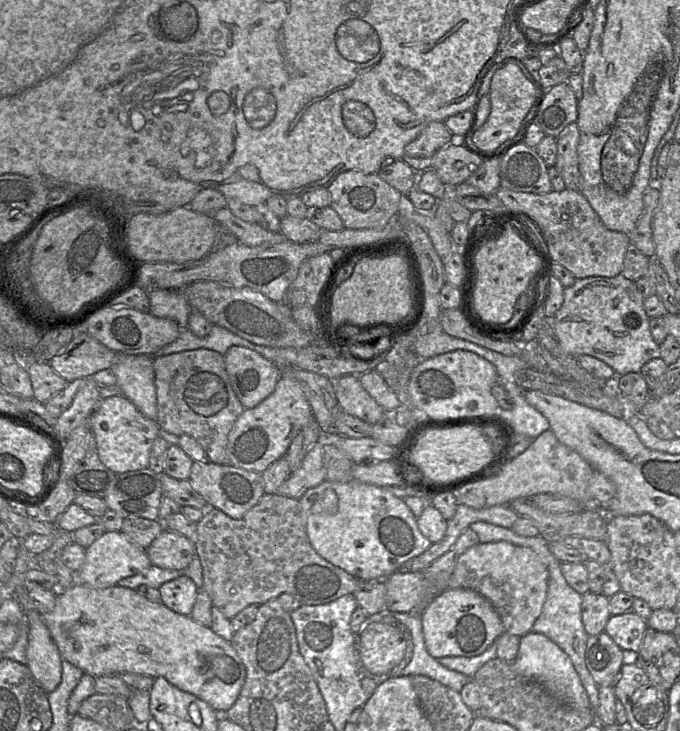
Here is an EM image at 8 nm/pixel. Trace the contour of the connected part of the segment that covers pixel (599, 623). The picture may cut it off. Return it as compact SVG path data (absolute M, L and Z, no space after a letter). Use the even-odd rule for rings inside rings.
M589 591L582 595L581 619L589 636L604 631L610 616L610 604L607 596Z

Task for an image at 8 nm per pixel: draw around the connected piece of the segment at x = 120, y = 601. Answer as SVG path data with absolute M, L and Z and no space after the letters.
M76 582L68 589L58 590L53 611L41 617L62 660L93 677L123 673L163 677L179 690L203 700L219 714L225 714L233 706L245 681L245 666L229 641L190 616L151 602L133 589L119 585L99 589Z

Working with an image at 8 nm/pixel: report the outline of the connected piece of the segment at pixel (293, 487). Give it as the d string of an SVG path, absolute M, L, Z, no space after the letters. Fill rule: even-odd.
M322 442L315 443L304 457L301 466L291 473L277 490L278 495L299 499L309 489L325 481Z

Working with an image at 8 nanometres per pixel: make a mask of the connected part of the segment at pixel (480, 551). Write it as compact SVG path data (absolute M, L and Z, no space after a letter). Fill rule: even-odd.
M507 541L475 544L459 556L449 588L474 590L487 599L501 618L505 632L522 637L532 632L548 589L548 568L528 547Z

